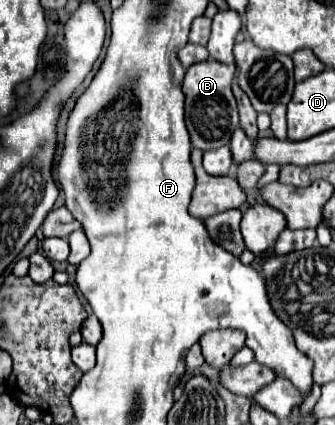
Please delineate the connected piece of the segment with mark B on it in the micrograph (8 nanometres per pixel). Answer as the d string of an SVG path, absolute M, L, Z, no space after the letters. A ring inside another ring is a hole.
M215 59L195 63L185 73L185 79L183 79L185 123L189 129L193 147L197 147L201 151L229 145L229 139L231 139L229 133L233 133L233 129L239 125L237 101L235 101L233 91L231 91L233 75L235 75L235 65L225 65L225 63L219 63Z

